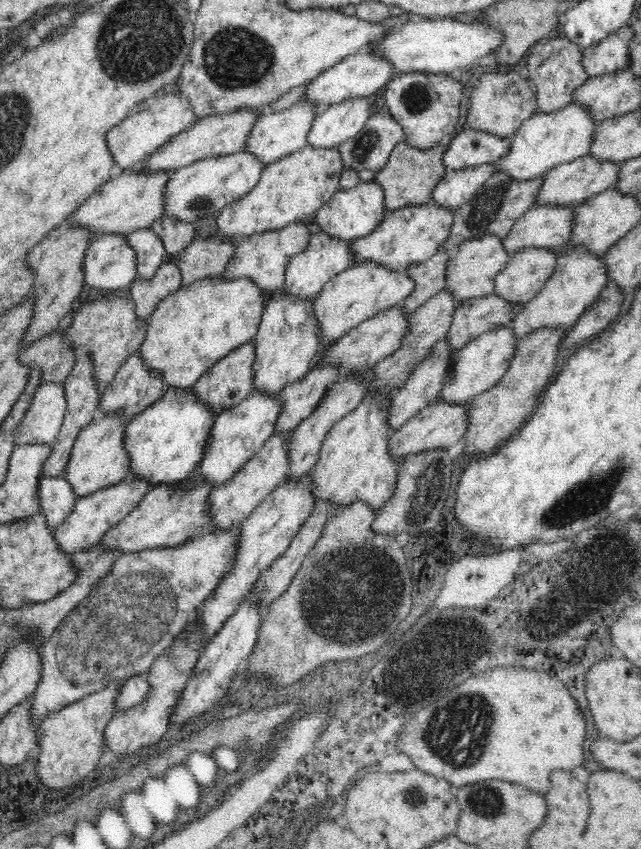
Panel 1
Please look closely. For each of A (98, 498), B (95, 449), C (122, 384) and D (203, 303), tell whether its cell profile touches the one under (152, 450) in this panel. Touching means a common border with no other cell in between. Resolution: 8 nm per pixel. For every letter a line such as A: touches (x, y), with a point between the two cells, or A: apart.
A: touches (141, 478)
B: touches (124, 447)
C: touches (148, 405)
D: touches (177, 389)

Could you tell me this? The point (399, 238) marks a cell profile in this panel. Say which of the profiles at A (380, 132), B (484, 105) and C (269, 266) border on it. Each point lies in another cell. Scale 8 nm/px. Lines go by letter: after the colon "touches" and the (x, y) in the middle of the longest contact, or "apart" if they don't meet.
A: apart
B: apart
C: apart

